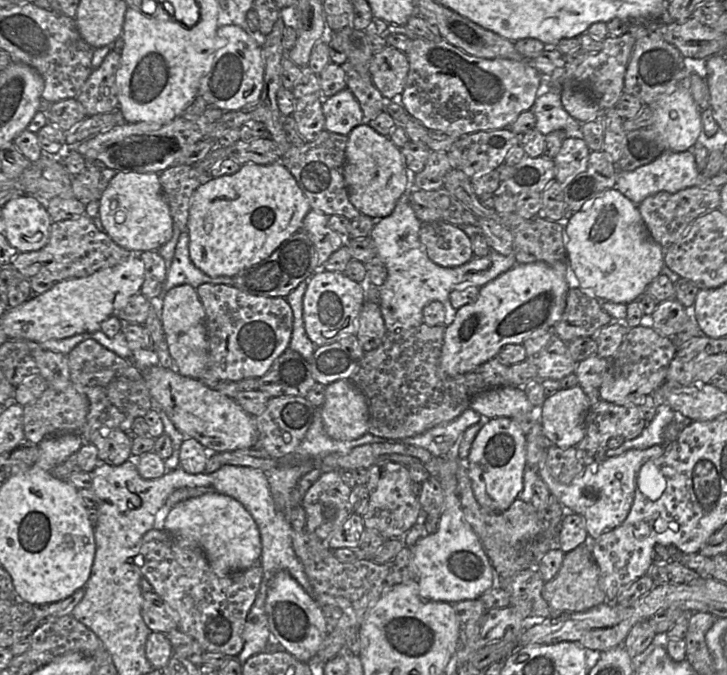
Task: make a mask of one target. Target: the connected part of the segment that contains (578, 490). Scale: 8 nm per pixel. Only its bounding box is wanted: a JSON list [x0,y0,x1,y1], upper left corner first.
[538,445,663,542]

